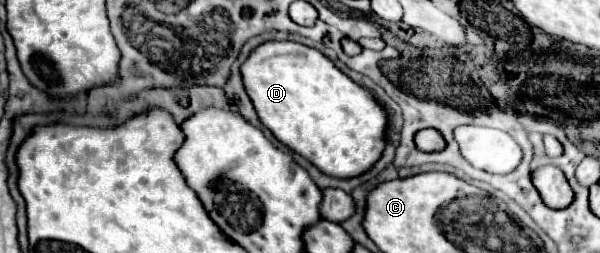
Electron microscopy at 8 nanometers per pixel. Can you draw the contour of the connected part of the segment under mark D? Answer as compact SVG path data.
M265 42L251 52L241 74L263 126L323 174L341 180L357 178L383 156L385 110L367 88L355 84L319 50L297 42Z

